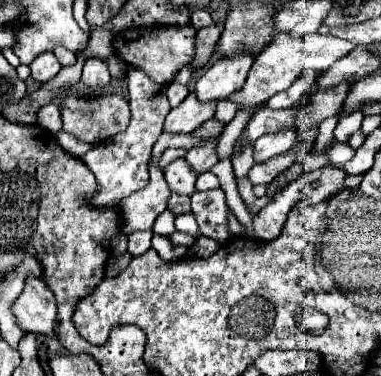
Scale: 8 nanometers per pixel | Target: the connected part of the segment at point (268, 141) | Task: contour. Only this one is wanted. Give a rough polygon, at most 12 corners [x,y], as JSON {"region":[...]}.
{"region":[[298,129],[266,133],[254,143],[254,161],[264,163],[298,143]]}

